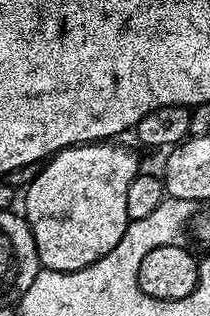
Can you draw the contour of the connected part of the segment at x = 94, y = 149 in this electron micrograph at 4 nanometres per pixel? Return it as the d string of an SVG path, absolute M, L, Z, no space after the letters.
M88 143L62 149L38 170L40 173L36 172L32 176L25 187L24 193L27 194L21 197L22 212L35 240L42 268L56 269L62 273L83 269L109 255L109 251L117 247L121 235L125 235L128 222L125 195L129 192L129 183L133 183L133 179L141 172L141 165L133 150L115 144L119 143Z

